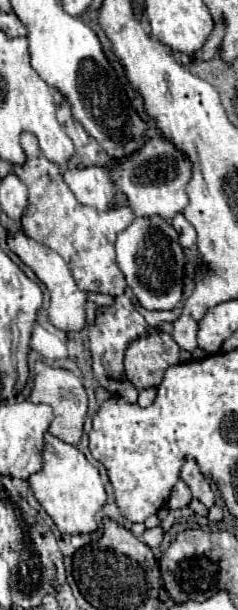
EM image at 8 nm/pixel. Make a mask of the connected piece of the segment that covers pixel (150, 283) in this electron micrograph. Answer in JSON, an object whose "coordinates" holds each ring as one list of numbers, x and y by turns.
{"coordinates":[[160,217,134,219,132,225,118,235,116,259,126,283,144,309,164,311,174,309,182,297,182,267,184,251,178,245,178,233]]}

